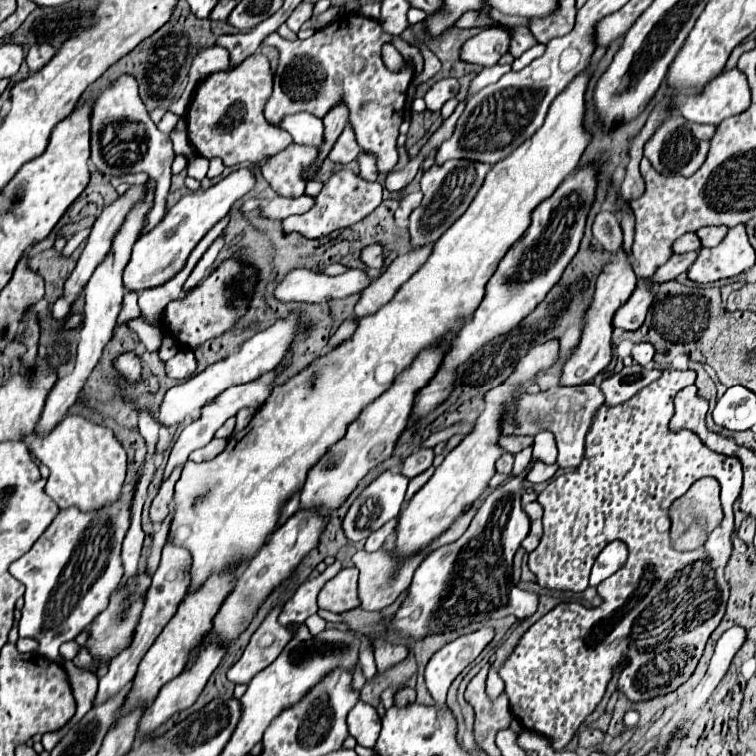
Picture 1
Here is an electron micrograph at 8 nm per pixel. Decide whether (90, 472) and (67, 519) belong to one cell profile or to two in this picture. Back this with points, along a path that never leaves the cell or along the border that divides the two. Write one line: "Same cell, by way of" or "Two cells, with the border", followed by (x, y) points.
Two cells, with the border (61, 509), (67, 510), (71, 507), (76, 507), (82, 512), (94, 513), (96, 510), (101, 510), (110, 504), (116, 503), (121, 498), (125, 487)

